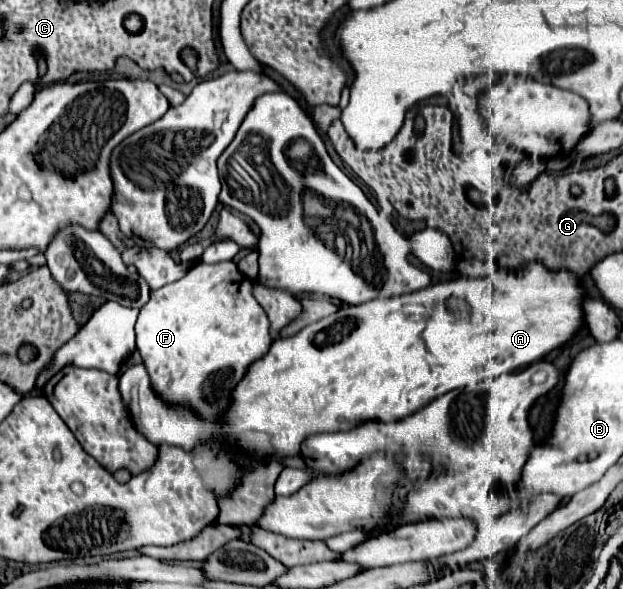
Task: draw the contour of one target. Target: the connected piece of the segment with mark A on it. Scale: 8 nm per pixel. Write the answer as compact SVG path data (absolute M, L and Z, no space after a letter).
M531 261L529 265L523 265L519 267L517 271L513 269L507 269L503 273L497 273L493 277L483 277L483 279L453 279L453 281L443 281L443 283L437 283L437 285L429 285L421 291L413 291L413 293L407 293L407 295L399 295L399 297L391 297L391 299L375 299L375 301L367 301L367 303L361 303L361 305L353 305L353 307L347 307L347 309L339 309L337 313L309 325L309 327L303 327L297 335L293 337L287 337L287 339L279 339L271 345L269 353L255 361L245 379L237 385L235 393L233 393L233 405L229 409L229 413L225 415L225 421L221 427L213 427L209 423L203 423L195 413L187 411L187 409L181 409L181 407L171 407L171 405L165 405L157 395L155 391L151 389L151 383L149 383L149 375L145 371L145 365L135 365L131 369L127 369L121 377L119 377L119 391L123 395L123 399L127 403L131 403L131 415L135 415L135 427L139 433L143 433L151 443L155 445L161 445L161 443L169 443L169 445L179 445L179 447L185 447L185 449L191 449L199 443L203 443L205 439L209 439L215 431L223 429L223 433L231 435L231 433L237 433L237 431L263 431L269 435L269 441L271 441L271 447L275 451L275 459L277 463L285 457L295 457L299 455L299 445L301 441L305 439L305 435L311 435L311 433L323 433L323 431L347 431L347 429L353 429L355 425L359 423L365 423L365 421L399 421L419 409L423 409L427 403L431 403L435 397L441 397L443 393L449 393L453 389L463 389L467 385L473 385L473 383L479 383L479 381L487 381L491 377L499 377L503 373L513 373L515 369L519 367L527 367L535 361L541 361L547 353L551 353L553 349L565 345L567 341L571 341L577 331L585 325L585 311L583 311L583 303L587 299L587 291L585 287L581 285L579 277L567 269L561 269L561 271L551 271L547 269L543 263L537 263L537 261Z

